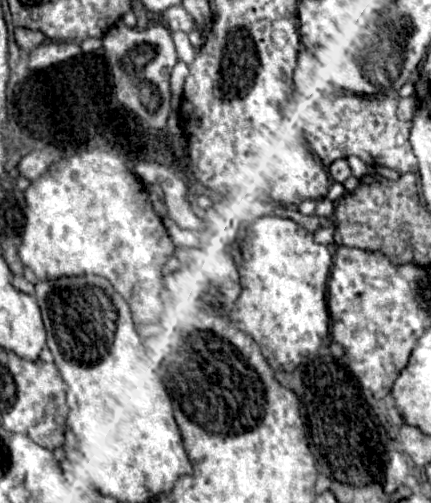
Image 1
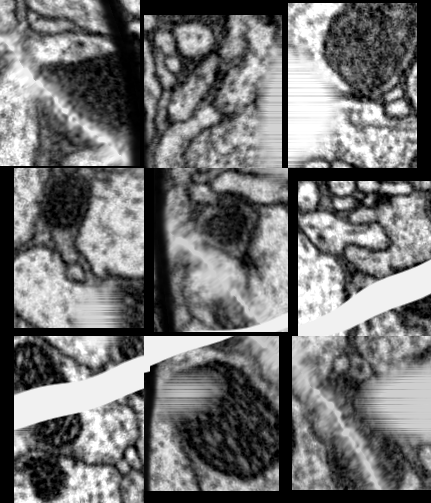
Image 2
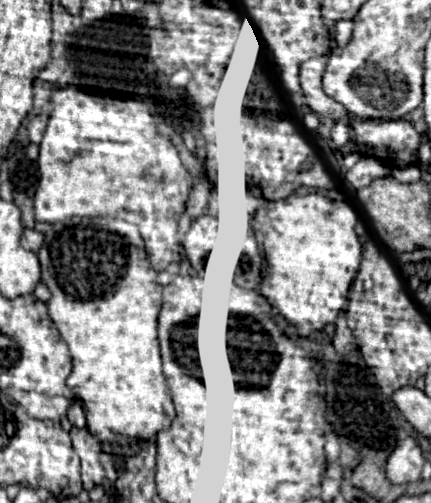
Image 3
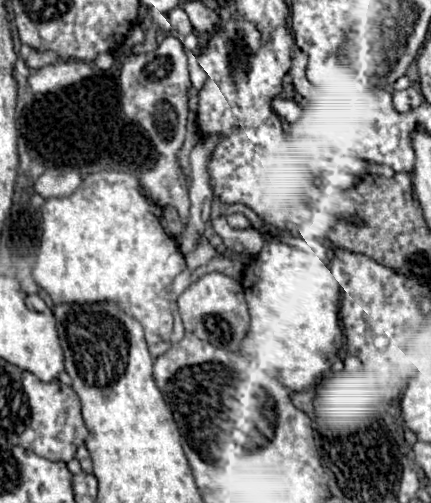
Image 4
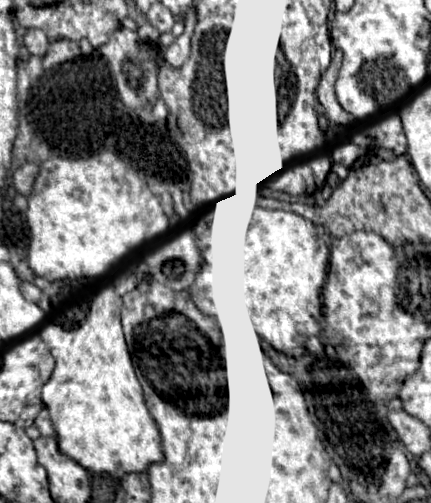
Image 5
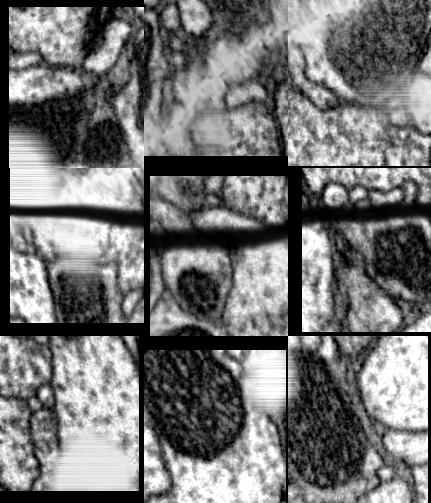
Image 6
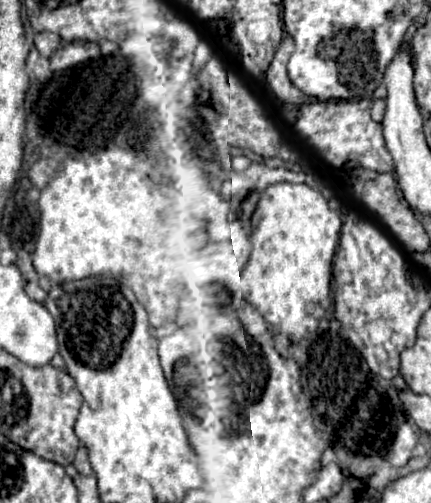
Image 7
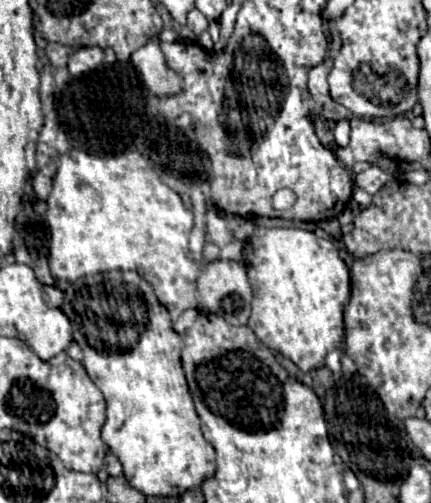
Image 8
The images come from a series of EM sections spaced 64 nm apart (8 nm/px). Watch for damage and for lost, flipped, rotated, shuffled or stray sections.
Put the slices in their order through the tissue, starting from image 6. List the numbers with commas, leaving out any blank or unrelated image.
6, 2, 4, 1, 7, 5, 8, 3

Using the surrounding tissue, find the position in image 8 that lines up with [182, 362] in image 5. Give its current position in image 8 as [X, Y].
[243, 392]

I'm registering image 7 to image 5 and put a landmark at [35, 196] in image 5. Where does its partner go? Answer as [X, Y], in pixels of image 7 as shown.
[45, 189]

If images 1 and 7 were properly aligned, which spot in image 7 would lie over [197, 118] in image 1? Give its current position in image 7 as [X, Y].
[221, 102]

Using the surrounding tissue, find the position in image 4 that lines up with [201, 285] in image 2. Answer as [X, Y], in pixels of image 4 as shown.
[193, 304]

